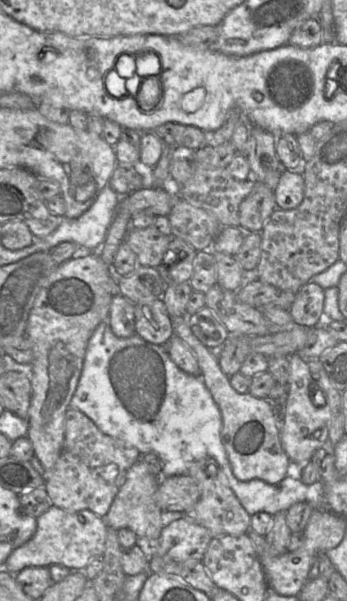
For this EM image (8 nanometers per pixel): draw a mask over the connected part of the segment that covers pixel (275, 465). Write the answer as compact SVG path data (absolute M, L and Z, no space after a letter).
M188 316L171 318L174 336L185 343L196 356L201 378L209 389L222 415L221 440L235 477L241 481L260 479L277 484L287 476L290 459L284 451L279 432L279 418L271 402L250 393L240 394L230 384L216 356L193 334Z

